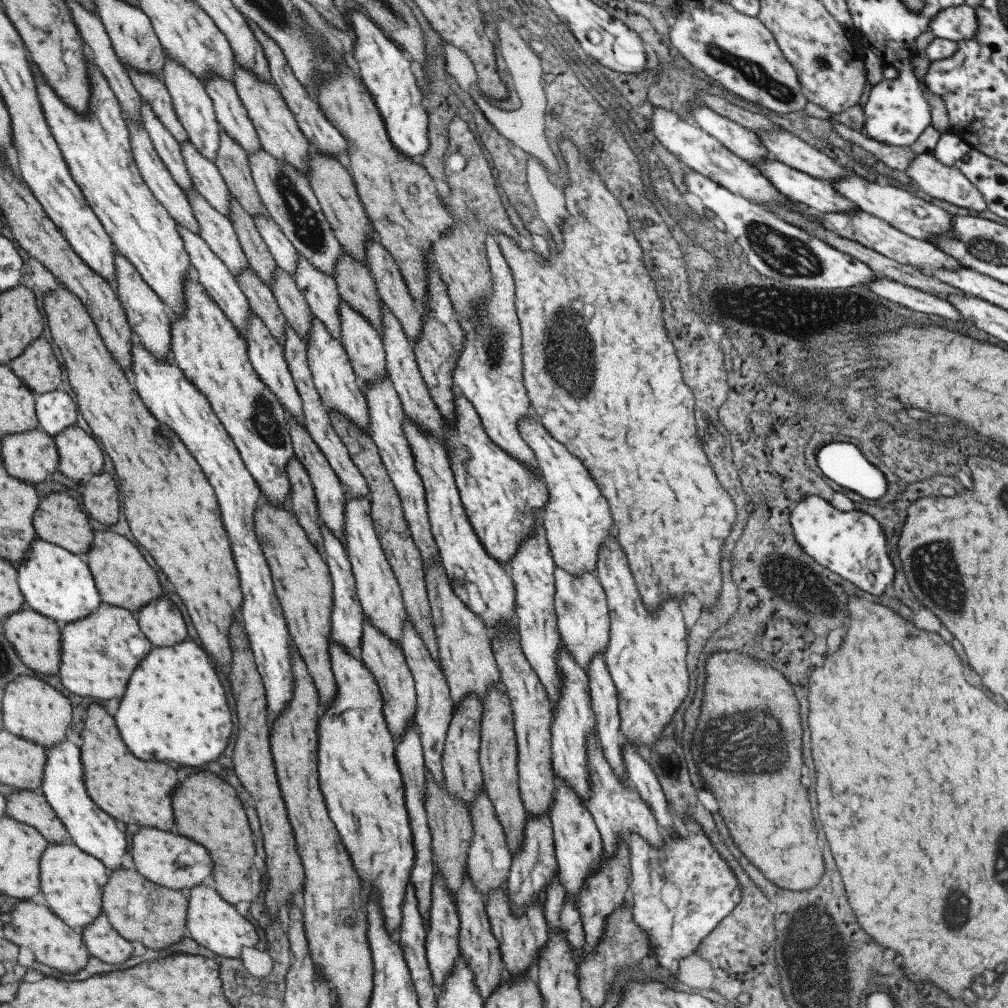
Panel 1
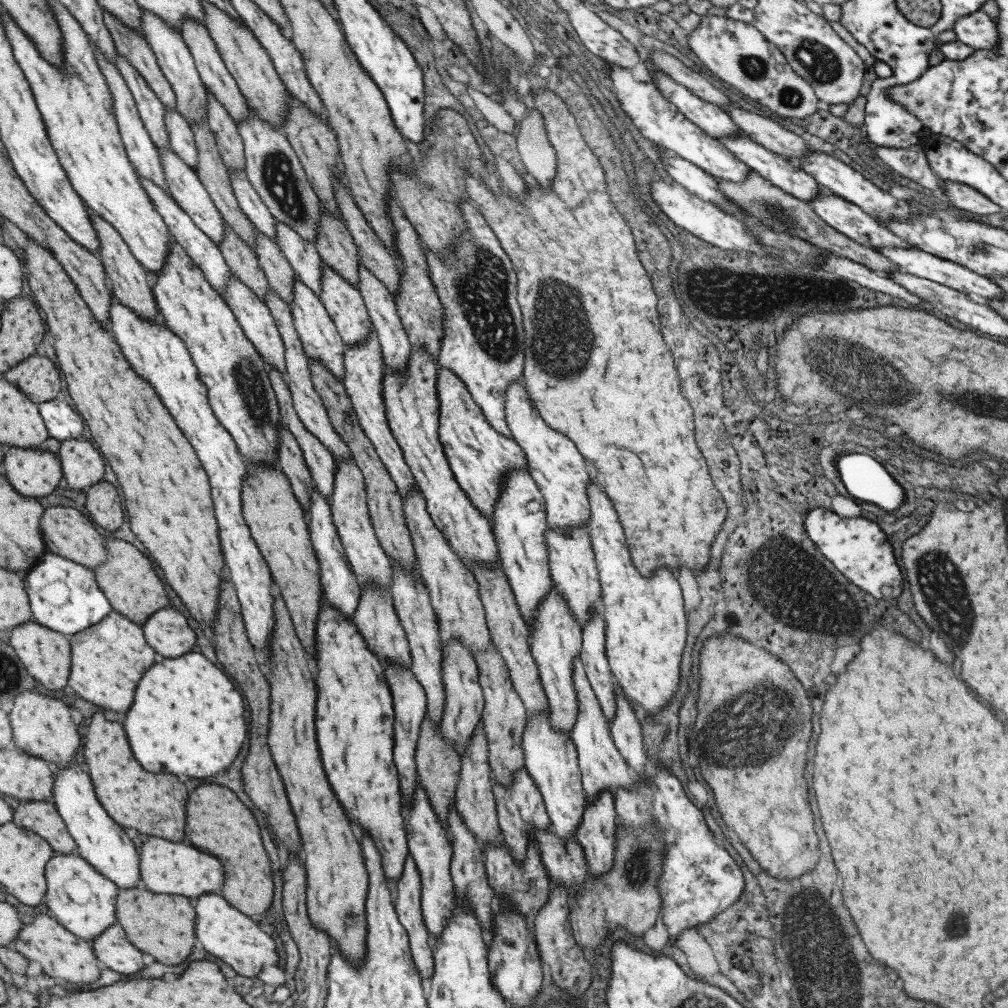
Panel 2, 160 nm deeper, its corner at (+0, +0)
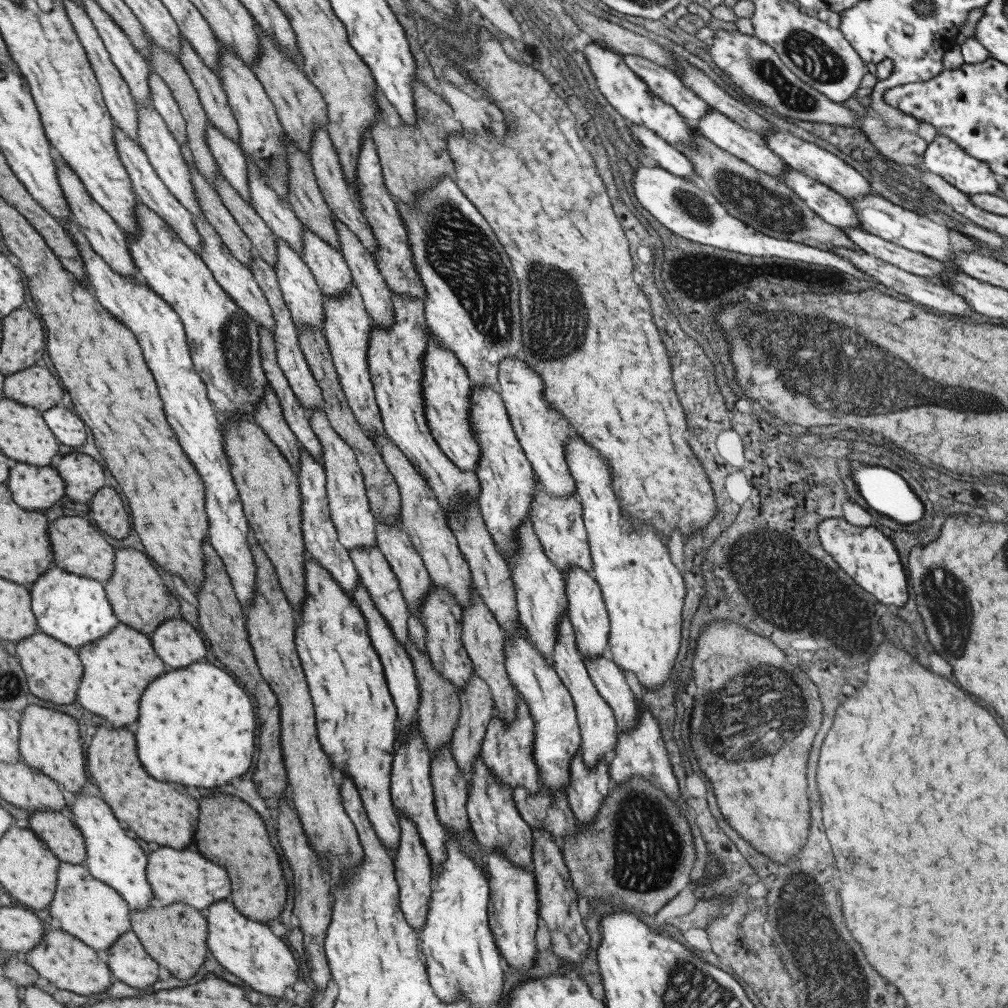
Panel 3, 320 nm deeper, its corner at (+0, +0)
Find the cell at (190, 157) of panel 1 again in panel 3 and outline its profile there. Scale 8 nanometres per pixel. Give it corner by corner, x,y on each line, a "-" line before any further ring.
148,74
147,77
149,93
151,93
151,105
157,111
173,138
178,142
179,146
186,142
186,130
184,118
178,110
169,87
163,82
163,79
157,74

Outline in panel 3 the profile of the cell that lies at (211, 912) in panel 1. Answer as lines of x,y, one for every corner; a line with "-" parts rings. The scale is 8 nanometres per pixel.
227,902
210,904
203,914
207,925
207,951
215,960
254,991
282,1001
285,988
292,987
299,976
296,960
285,943
271,933
267,924
245,918

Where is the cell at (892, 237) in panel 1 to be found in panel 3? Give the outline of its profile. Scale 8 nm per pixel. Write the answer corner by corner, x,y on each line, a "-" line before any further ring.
789,167
781,181
825,222
839,230
847,227
861,229
855,211
848,200
828,189
824,184

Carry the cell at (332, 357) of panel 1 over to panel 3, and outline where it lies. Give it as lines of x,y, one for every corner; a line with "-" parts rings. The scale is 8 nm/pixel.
275,236
275,278
282,294
285,306
290,312
292,322
295,328
299,327
317,327
322,330
324,297
318,289
314,276
307,268
307,265
301,260
300,256
283,239

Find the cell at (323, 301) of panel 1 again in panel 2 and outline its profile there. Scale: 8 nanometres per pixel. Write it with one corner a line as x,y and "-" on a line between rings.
277,220
274,224
274,240
294,274
318,296
321,260
314,244
303,240
290,226

